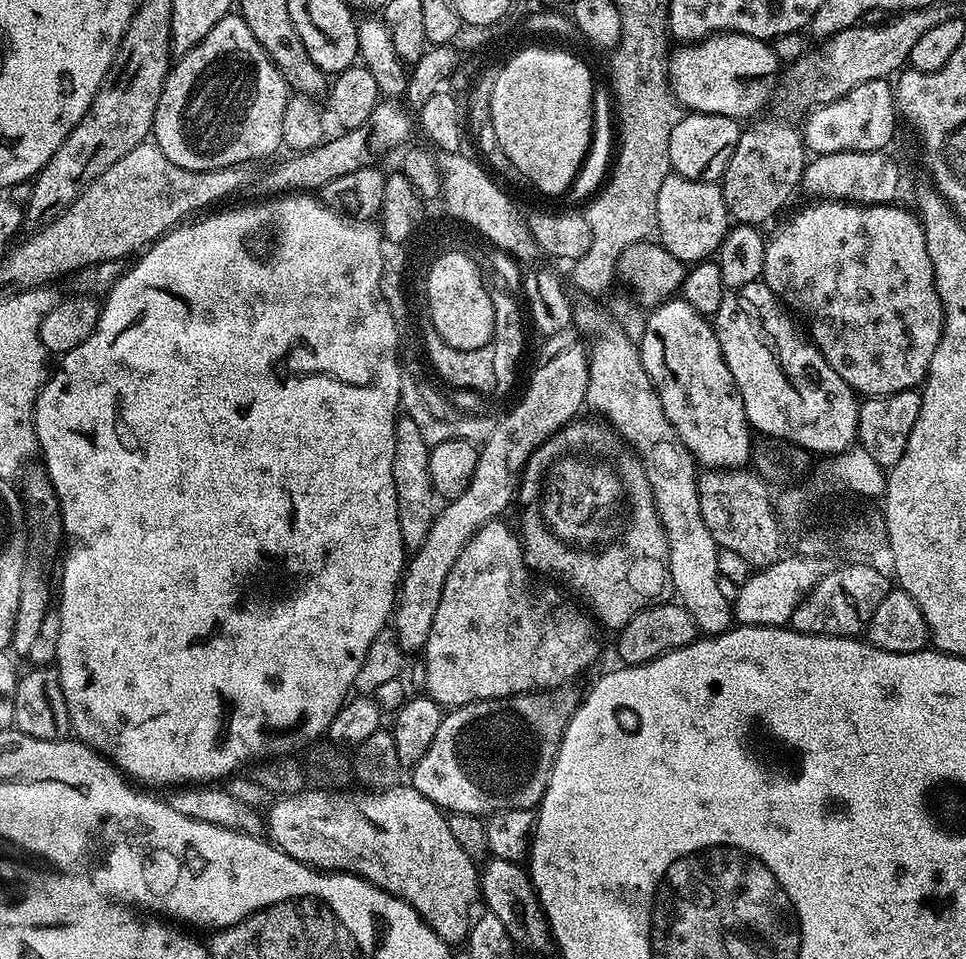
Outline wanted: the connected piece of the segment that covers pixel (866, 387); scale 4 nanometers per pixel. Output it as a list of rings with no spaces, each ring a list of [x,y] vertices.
[[[839,200],[808,202],[805,208],[798,209],[773,236],[770,236],[766,243],[763,283],[768,285],[769,290],[779,298],[785,309],[791,310],[799,317],[802,324],[804,319],[803,327],[807,335],[822,354],[822,358],[826,358],[834,374],[838,374],[842,382],[846,382],[853,392],[864,398],[893,396],[899,392],[919,389],[928,376],[930,358],[944,333],[944,303],[941,302],[936,289],[936,277],[932,270],[930,254],[926,250],[926,234],[920,224],[920,217],[915,211],[907,212],[904,208],[896,207],[886,204],[850,204]]]

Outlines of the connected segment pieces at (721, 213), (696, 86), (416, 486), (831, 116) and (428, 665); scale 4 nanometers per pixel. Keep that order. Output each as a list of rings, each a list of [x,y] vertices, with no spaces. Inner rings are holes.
[[[670,174],[658,190],[656,232],[658,242],[686,266],[715,257],[730,227],[723,187],[710,180],[691,180]]]
[[[721,32],[681,48],[684,49],[676,55],[673,53],[667,61],[666,73],[673,95],[685,109],[706,114],[722,114],[732,120],[743,121],[744,116],[754,115],[771,96],[773,99],[782,76],[782,61],[776,57],[775,47],[769,41],[742,36],[737,32]]]
[[[407,414],[401,415],[396,421],[394,434],[394,494],[398,498],[398,526],[408,550],[418,549],[422,542],[426,542],[426,534],[430,534],[430,526],[436,521],[438,497],[430,482],[429,451],[430,446],[422,438],[418,426],[414,426]]]
[[[888,80],[862,82],[842,98],[807,113],[802,135],[805,149],[817,156],[839,152],[883,152],[896,136],[896,93]]]
[[[497,518],[491,520],[486,526],[482,526],[474,534],[474,538],[470,538],[470,542],[466,542],[466,546],[462,550],[462,554],[458,554],[458,562],[454,562],[454,566],[450,566],[450,574],[446,574],[446,586],[442,586],[442,602],[438,602],[438,610],[434,610],[434,626],[430,626],[430,638],[426,638],[424,647],[422,649],[422,657],[424,656],[424,688],[423,691],[427,694],[435,704],[443,706],[445,709],[451,710],[453,708],[461,708],[463,704],[469,704],[470,702],[478,702],[479,700],[497,700],[503,696],[517,696],[520,692],[546,692],[554,688],[563,688],[565,686],[571,685],[573,683],[572,679],[575,676],[580,676],[596,659],[600,656],[600,636],[596,633],[596,628],[598,629],[598,624],[595,619],[583,607],[571,604],[558,589],[555,588],[557,585],[552,582],[544,582],[548,584],[539,584],[535,580],[537,577],[534,575],[533,569],[528,567],[527,562],[524,561],[524,546],[523,543],[514,531],[513,525],[512,528],[508,524],[503,524],[505,521],[503,519]]]

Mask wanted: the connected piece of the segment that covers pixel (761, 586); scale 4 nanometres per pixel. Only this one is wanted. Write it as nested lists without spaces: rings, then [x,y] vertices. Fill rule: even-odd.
[[[785,555],[778,562],[774,562],[774,566],[753,571],[747,583],[740,585],[738,598],[732,603],[732,615],[737,625],[778,628],[791,621],[794,610],[798,610],[810,590],[814,590],[826,575],[823,559],[793,555]]]

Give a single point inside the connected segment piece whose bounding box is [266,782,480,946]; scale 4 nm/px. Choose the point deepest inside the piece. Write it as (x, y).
(400, 842)

